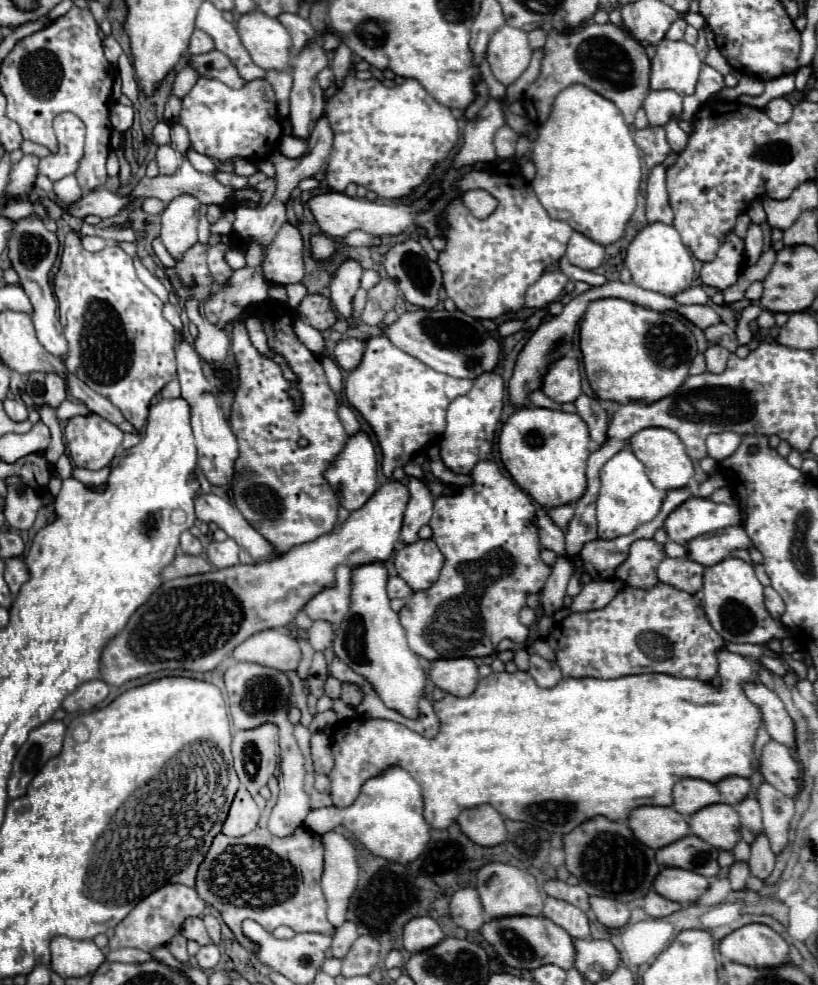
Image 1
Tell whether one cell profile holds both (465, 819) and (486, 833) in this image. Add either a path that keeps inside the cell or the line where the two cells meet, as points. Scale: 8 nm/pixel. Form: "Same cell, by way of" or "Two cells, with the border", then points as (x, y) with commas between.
Same cell, by way of (474, 827)

